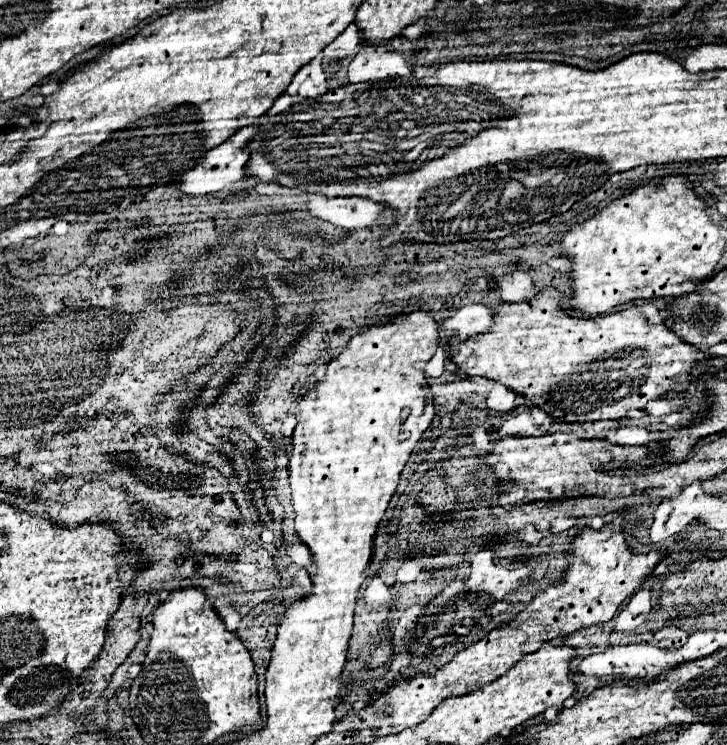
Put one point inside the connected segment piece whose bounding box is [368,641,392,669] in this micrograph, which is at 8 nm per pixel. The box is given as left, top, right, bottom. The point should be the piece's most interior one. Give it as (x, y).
(381, 654)

